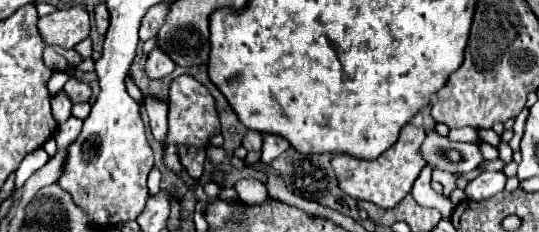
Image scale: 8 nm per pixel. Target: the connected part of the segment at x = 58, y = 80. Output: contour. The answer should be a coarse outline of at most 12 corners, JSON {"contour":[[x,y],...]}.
{"contour":[[53,72],[47,90],[51,96],[65,86],[65,72]]}

